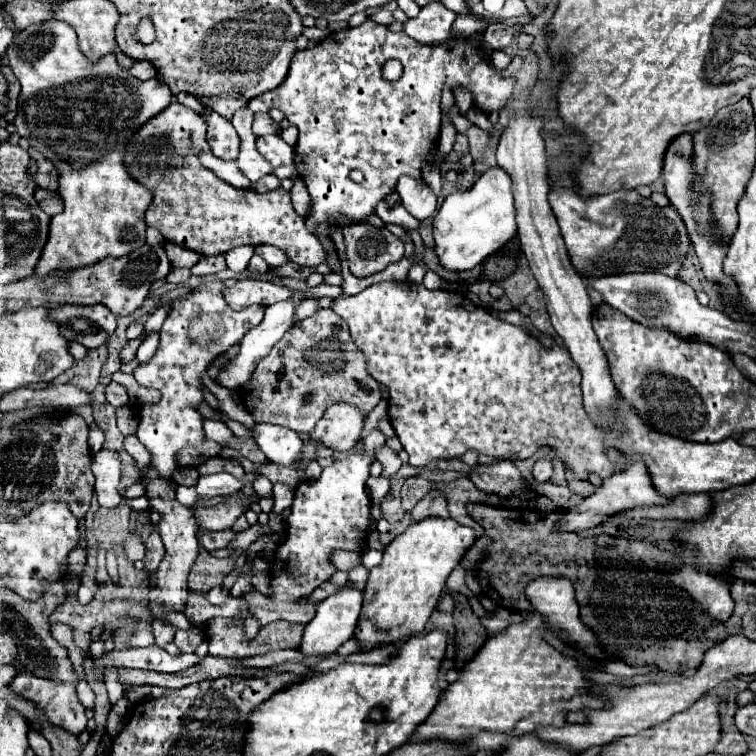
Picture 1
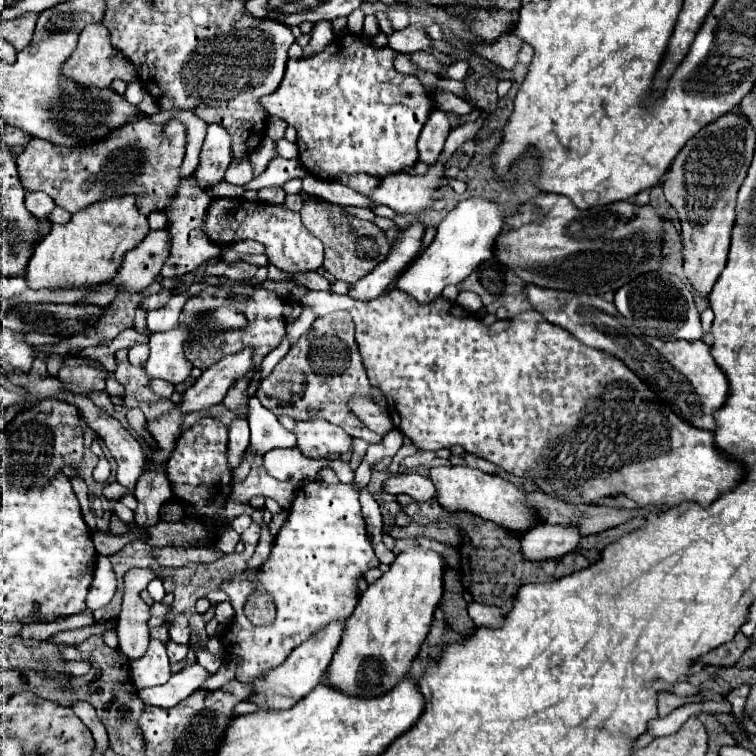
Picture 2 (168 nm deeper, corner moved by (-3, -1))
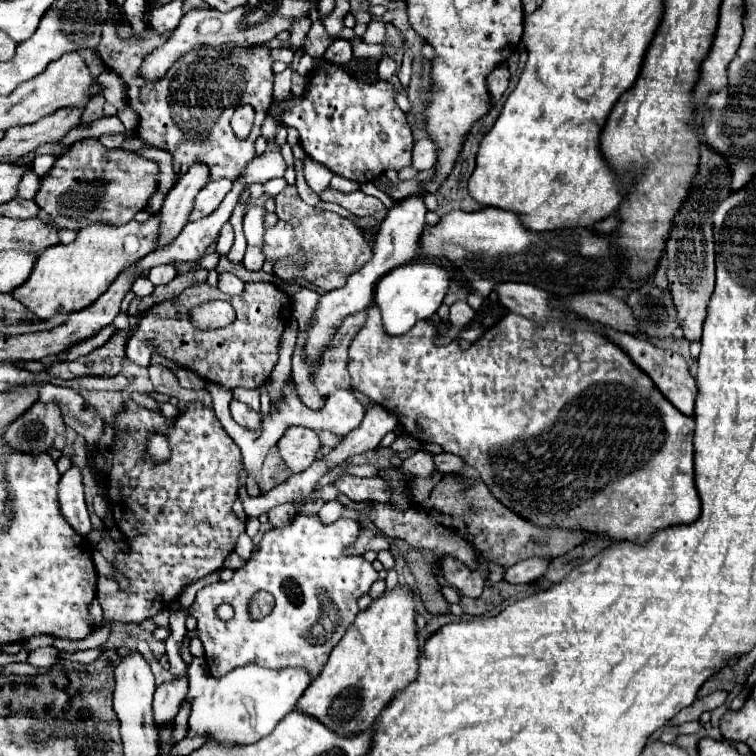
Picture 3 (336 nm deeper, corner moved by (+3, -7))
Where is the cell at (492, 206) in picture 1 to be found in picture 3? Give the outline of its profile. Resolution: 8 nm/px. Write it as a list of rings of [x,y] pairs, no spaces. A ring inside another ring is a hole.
[[[412,262],[408,266],[400,266],[380,278],[374,294],[374,304],[382,312],[382,326],[388,336],[406,334],[414,322],[428,320],[440,308],[444,296],[448,292],[448,272],[434,262]]]

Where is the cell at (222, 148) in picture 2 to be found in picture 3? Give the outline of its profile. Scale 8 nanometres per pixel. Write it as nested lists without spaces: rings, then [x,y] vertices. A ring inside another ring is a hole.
[[[194,164],[184,176],[178,178],[178,184],[168,192],[164,206],[160,210],[162,230],[158,248],[170,244],[182,232],[182,228],[188,222],[194,198],[206,186],[206,182],[208,182],[208,168],[204,164]]]

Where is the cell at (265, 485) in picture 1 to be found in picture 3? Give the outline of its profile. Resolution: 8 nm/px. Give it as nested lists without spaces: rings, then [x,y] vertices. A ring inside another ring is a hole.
[[[282,504],[282,506],[274,506],[268,512],[268,516],[270,516],[272,526],[286,526],[296,516],[296,510],[294,510],[294,504]]]

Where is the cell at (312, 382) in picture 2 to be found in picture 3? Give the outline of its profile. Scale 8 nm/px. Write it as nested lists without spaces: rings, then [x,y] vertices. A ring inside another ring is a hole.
[[[360,310],[348,316],[338,328],[332,344],[324,350],[322,364],[314,374],[314,386],[318,388],[320,394],[328,396],[340,388],[350,388],[350,374],[346,370],[348,348],[350,348],[352,336],[358,334],[364,322],[366,322],[366,310]]]

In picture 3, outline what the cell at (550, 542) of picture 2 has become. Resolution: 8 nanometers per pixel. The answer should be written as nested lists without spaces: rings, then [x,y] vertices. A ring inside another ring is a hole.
[[[530,558],[530,560],[518,562],[516,566],[504,570],[502,580],[508,584],[530,584],[546,572],[548,564],[550,564],[550,560],[544,562],[544,558]]]

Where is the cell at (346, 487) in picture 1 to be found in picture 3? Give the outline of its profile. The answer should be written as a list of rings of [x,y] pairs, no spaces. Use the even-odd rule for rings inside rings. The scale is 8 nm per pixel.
[[[296,516],[292,524],[286,528],[272,528],[268,530],[258,548],[254,546],[248,564],[234,572],[230,582],[214,582],[198,590],[196,600],[188,612],[198,620],[198,638],[206,650],[206,662],[212,676],[224,676],[236,666],[244,666],[256,662],[264,668],[288,668],[288,666],[304,666],[316,678],[324,664],[330,658],[332,648],[340,642],[348,626],[354,622],[356,614],[360,612],[358,600],[368,594],[370,586],[378,580],[378,572],[366,562],[362,556],[344,556],[344,548],[348,548],[360,532],[360,526],[354,520],[336,520],[334,524],[322,524],[318,516]],[[266,590],[276,598],[274,610],[264,616],[262,620],[252,620],[248,612],[250,598]],[[218,604],[230,604],[234,608],[234,618],[220,620],[216,616]]]

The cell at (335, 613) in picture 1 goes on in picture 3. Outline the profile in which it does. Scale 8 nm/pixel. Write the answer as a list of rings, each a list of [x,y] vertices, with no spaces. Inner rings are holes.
[[[194,658],[188,668],[188,692],[184,698],[184,702],[190,704],[186,736],[206,736],[210,742],[220,746],[258,742],[270,734],[288,712],[294,710],[308,684],[310,674],[304,668],[270,670],[256,664],[238,666],[230,674],[214,678],[202,666],[200,658]]]

